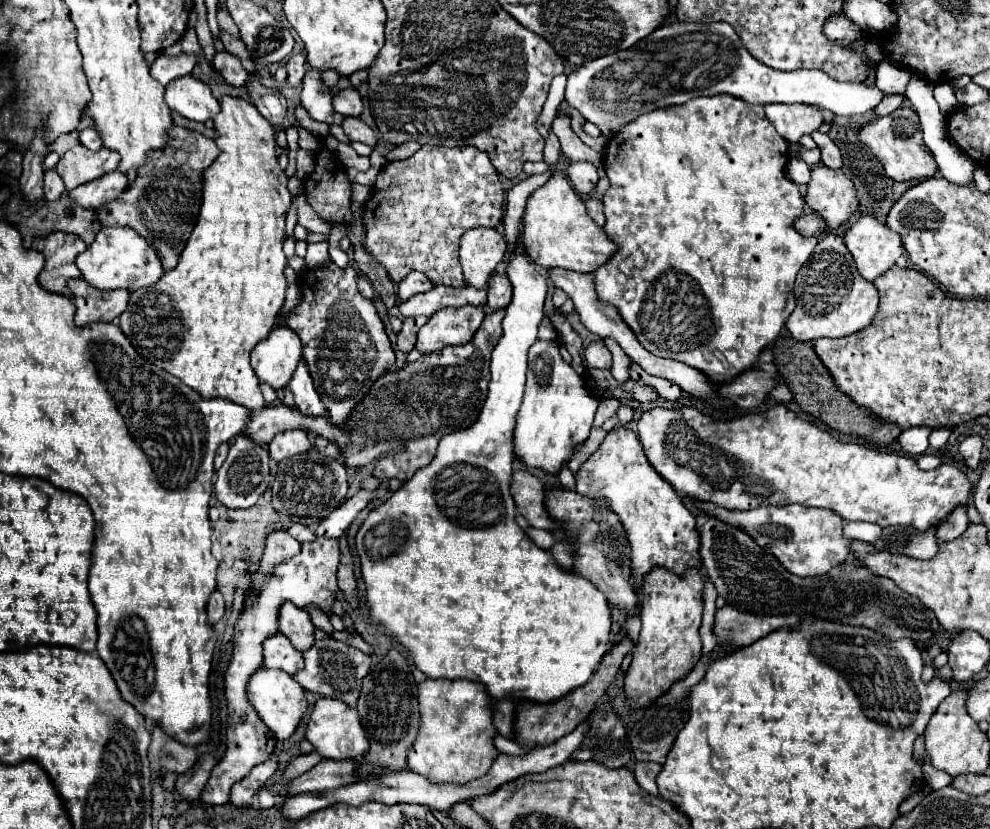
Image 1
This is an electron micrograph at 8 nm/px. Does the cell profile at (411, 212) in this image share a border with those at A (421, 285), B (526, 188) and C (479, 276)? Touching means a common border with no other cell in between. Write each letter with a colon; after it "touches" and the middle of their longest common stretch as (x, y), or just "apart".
A: touches (421, 272)
B: touches (504, 209)
C: touches (459, 247)

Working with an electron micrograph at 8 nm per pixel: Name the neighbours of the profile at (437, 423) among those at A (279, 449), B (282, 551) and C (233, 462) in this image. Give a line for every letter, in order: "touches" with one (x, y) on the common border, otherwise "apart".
A: touches (286, 430)
B: apart
C: touches (253, 441)

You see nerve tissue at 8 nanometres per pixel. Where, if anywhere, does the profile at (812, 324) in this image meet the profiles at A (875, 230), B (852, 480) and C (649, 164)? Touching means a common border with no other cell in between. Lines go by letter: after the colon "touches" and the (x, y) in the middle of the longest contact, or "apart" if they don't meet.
A: touches (853, 260)
B: apart
C: touches (794, 283)

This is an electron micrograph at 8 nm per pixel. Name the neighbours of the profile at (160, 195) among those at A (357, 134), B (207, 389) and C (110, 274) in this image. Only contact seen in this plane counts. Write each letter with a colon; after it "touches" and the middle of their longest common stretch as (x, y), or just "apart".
A: apart
B: touches (200, 205)
C: touches (142, 237)

